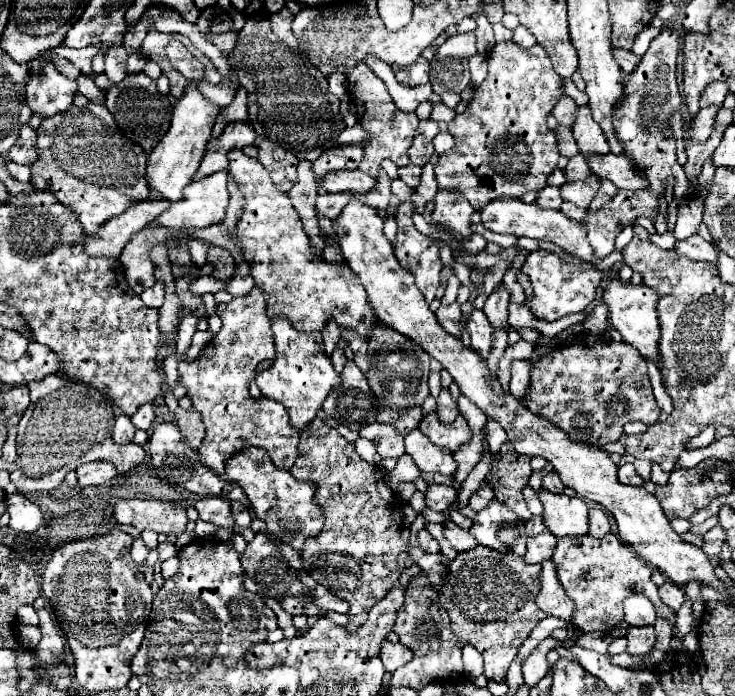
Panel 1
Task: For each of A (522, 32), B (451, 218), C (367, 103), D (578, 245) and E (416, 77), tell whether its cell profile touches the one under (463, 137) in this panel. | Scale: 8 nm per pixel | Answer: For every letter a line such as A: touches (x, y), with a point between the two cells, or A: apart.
A: touches (522, 46)
B: touches (459, 196)
C: apart
D: touches (497, 198)
E: apart

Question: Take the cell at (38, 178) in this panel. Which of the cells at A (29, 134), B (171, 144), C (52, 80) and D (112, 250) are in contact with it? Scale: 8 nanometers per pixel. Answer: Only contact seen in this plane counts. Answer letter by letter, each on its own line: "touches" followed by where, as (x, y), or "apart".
A: touches (35, 147)
B: touches (145, 172)
C: touches (59, 111)
D: touches (118, 214)

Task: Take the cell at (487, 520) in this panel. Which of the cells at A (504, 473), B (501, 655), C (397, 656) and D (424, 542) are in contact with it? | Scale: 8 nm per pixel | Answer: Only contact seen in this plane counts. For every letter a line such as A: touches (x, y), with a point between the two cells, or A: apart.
A: touches (509, 509)
B: touches (493, 549)
C: apart
D: apart

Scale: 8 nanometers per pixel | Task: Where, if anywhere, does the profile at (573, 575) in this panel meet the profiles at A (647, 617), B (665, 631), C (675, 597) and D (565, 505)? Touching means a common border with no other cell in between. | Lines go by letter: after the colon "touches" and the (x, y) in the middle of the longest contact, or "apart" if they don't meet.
A: touches (646, 598)
B: touches (667, 619)
C: touches (664, 602)
D: touches (572, 536)

